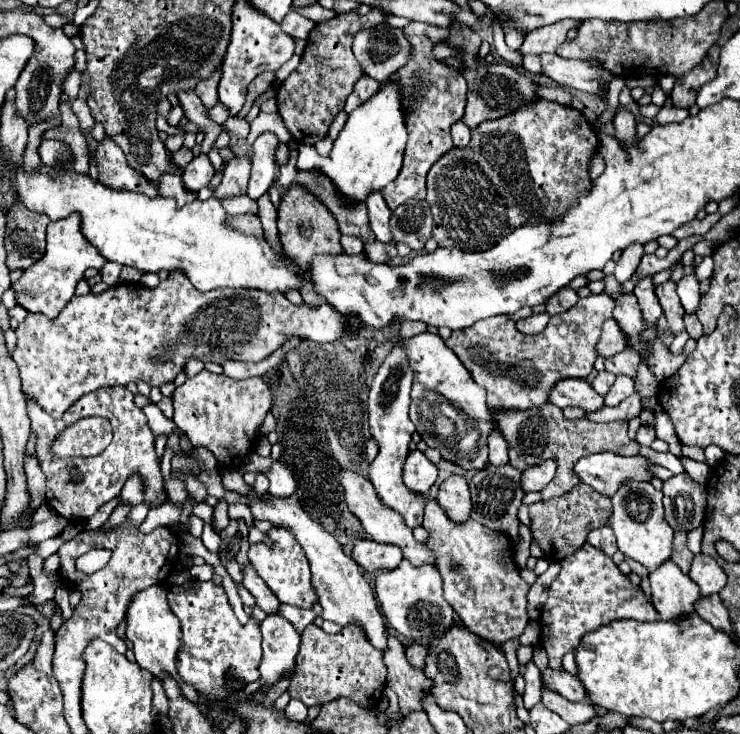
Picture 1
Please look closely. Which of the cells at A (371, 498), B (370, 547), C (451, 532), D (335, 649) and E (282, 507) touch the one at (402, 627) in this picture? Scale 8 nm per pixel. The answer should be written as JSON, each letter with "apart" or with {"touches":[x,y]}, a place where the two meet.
{"A":{"touches":[415,565]},"B":{"touches":[389,569]},"C":{"touches":[442,589]},"D":"apart","E":{"touches":[378,606]}}

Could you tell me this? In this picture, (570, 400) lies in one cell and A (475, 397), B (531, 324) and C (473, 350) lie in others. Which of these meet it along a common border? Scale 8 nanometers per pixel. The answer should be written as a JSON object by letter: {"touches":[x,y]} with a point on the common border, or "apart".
{"A":"apart","B":"apart","C":{"touches":[560,380]}}

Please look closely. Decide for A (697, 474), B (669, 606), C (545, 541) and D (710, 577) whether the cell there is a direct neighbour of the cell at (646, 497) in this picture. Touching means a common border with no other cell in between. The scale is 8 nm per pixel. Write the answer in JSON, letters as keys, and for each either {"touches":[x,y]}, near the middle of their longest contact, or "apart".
{"A":"apart","B":{"touches":[660,566]},"C":{"touches":[611,511]},"D":"apart"}

